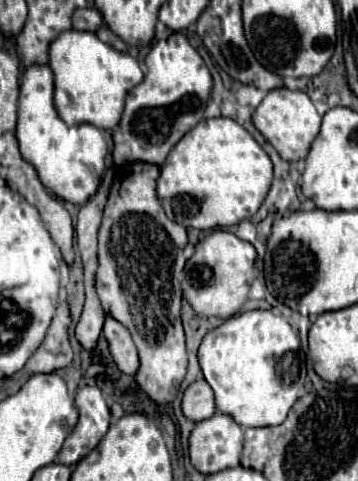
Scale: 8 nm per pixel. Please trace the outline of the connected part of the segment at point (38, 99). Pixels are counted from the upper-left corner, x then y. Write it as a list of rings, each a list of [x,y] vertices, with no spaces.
[[[30,66],[20,80],[16,138],[20,142],[22,158],[34,166],[40,182],[58,198],[72,204],[86,204],[88,198],[96,194],[106,166],[108,148],[102,132],[86,123],[68,128],[60,120],[52,106],[54,76],[48,66]]]

